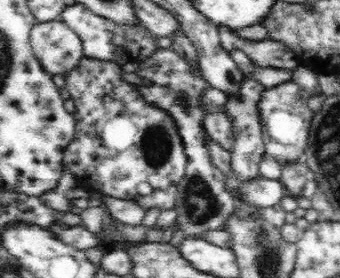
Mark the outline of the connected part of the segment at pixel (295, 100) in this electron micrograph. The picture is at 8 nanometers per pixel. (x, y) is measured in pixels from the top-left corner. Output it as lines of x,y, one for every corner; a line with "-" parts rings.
287,79
268,87
260,99
265,153
272,155
282,166
303,160
303,151
307,144
309,127
312,121
312,109
308,106
309,90
295,79

